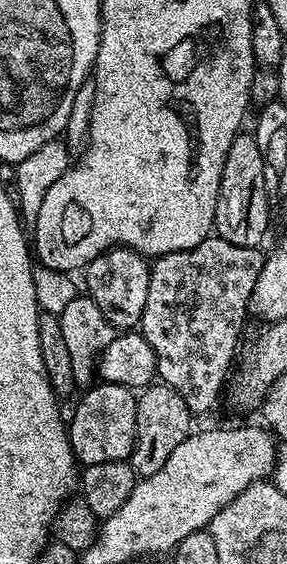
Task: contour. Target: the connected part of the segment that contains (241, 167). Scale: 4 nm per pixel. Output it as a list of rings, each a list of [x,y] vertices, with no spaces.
[[[238,133],[227,152],[227,164],[223,164],[223,180],[219,184],[213,228],[216,237],[231,240],[231,244],[260,247],[269,230],[271,199],[263,184],[263,152],[259,152],[256,137],[252,133],[245,133]]]

